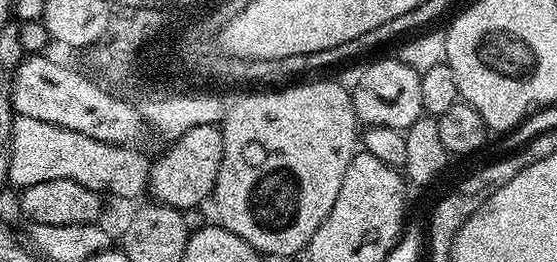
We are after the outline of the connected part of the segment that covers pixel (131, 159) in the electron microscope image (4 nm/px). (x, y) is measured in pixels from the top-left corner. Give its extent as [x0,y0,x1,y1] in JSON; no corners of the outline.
[20,116,149,198]

